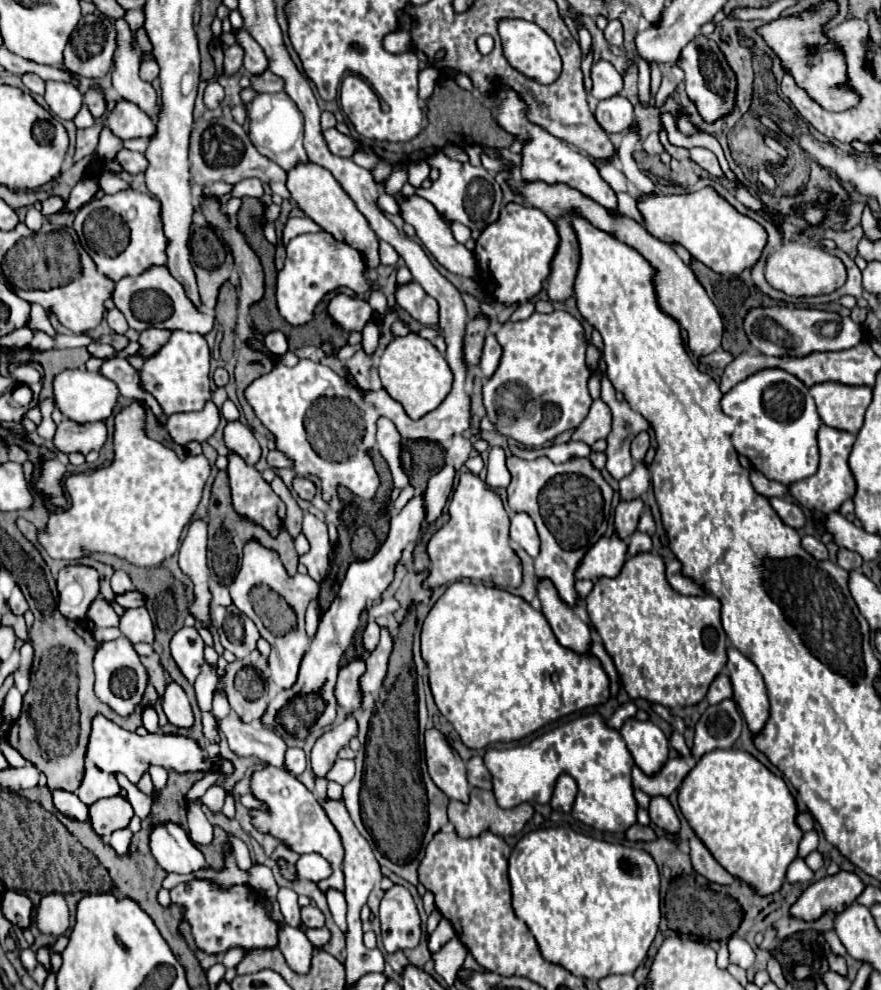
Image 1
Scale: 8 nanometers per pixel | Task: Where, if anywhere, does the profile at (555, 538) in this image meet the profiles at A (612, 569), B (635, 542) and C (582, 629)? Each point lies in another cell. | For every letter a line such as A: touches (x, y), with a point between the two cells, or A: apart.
A: touches (584, 555)
B: apart
C: touches (556, 591)

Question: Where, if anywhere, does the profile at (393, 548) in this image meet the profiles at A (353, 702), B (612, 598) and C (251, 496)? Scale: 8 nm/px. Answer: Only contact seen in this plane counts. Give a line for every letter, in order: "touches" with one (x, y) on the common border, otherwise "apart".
A: touches (334, 686)
B: apart
C: apart

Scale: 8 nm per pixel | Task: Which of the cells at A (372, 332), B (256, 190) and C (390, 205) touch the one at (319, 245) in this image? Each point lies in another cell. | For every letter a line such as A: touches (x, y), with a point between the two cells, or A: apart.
A: apart
B: apart
C: apart

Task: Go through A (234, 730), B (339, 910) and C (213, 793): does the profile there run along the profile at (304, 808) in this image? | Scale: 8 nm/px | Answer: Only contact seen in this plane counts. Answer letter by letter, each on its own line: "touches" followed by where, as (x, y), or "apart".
A: touches (273, 766)
B: touches (335, 889)
C: apart

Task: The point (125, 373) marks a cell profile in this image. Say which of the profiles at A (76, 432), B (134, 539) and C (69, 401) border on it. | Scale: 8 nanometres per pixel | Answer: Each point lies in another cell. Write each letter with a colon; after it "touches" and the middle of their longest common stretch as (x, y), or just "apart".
A: apart
B: touches (141, 402)
C: touches (111, 380)

